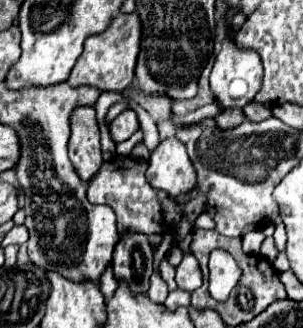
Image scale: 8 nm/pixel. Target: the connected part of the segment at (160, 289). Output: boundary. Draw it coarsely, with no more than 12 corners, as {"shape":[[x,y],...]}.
{"shape":[[153,271],[149,297],[163,303],[169,289],[161,271]]}

